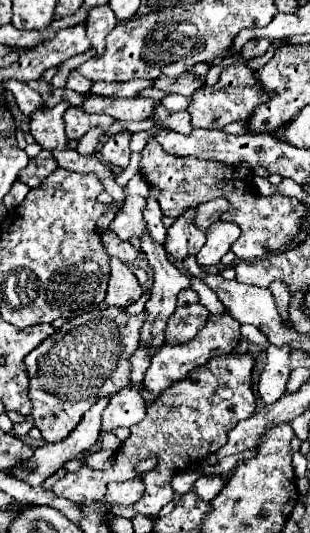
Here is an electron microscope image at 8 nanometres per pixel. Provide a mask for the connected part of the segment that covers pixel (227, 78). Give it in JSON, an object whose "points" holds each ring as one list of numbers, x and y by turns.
{"points":[[253,38,251,42,244,44,237,56,239,60,231,66,227,66,221,76,219,82,215,86,201,86,199,90,195,90,195,94,191,94,191,104,187,108,187,112,191,114,191,126,195,128,223,128,231,122,247,122,247,118,251,118,253,110,267,102,267,94,263,90,263,86,259,86,257,78,255,78,255,70,249,68,249,62,257,56,263,56,269,46,285,46,287,38]]}

